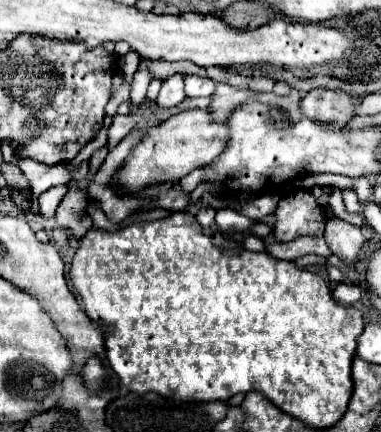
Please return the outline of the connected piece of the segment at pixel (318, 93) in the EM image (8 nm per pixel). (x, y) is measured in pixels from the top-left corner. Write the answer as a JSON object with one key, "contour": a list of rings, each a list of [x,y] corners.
{"contour":[[[310,90],[302,100],[300,100],[300,110],[306,114],[306,118],[314,122],[326,122],[326,124],[336,124],[336,128],[342,128],[348,124],[354,112],[354,104],[351,96],[346,92],[337,90]]]}

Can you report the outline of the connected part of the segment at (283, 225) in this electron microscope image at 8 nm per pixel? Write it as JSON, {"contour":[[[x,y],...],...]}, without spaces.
{"contour":[[[308,190],[282,196],[274,214],[274,238],[290,242],[300,236],[318,236],[324,232],[326,216]]]}

